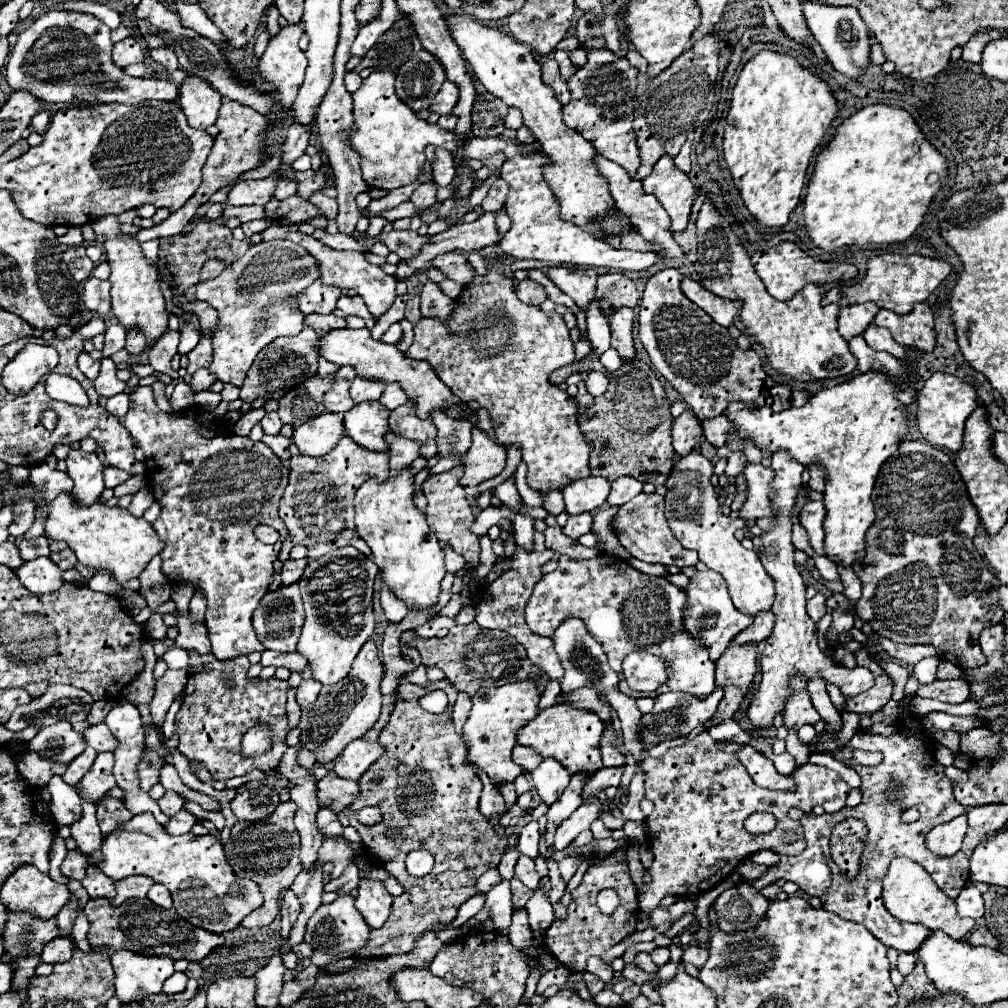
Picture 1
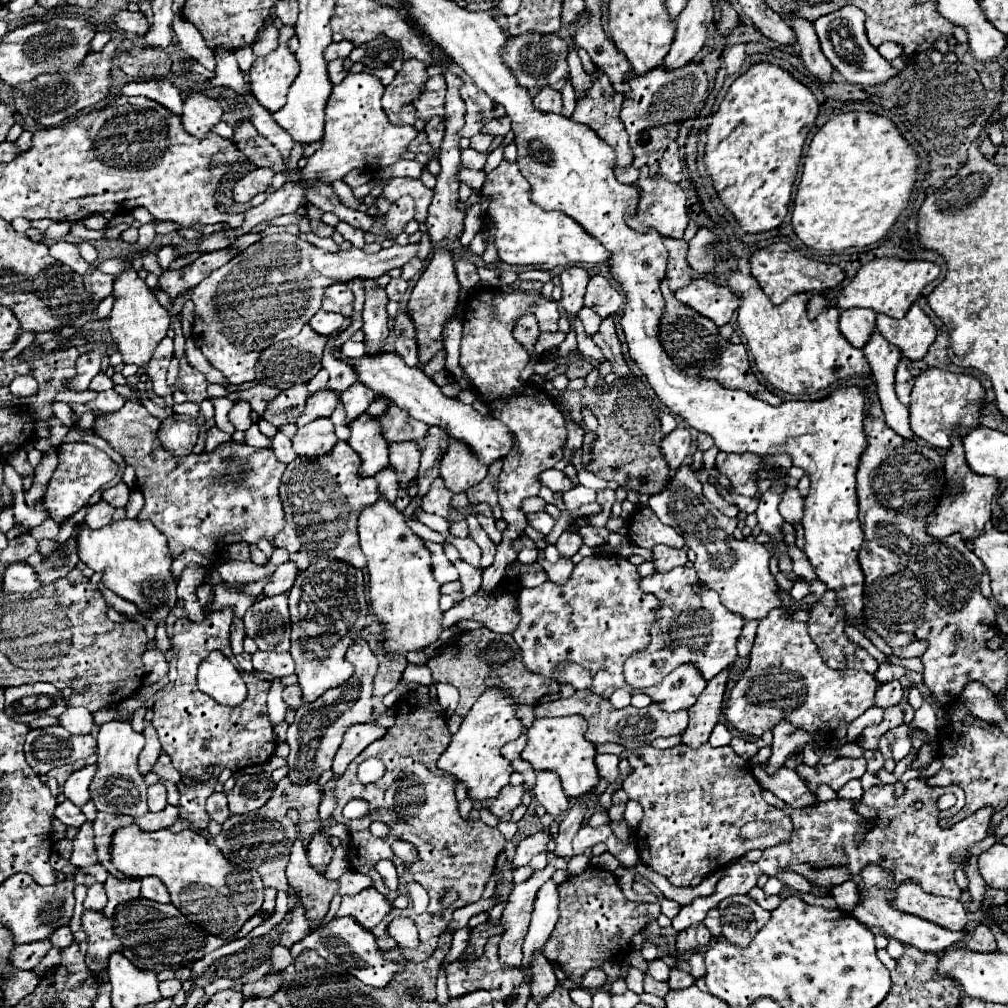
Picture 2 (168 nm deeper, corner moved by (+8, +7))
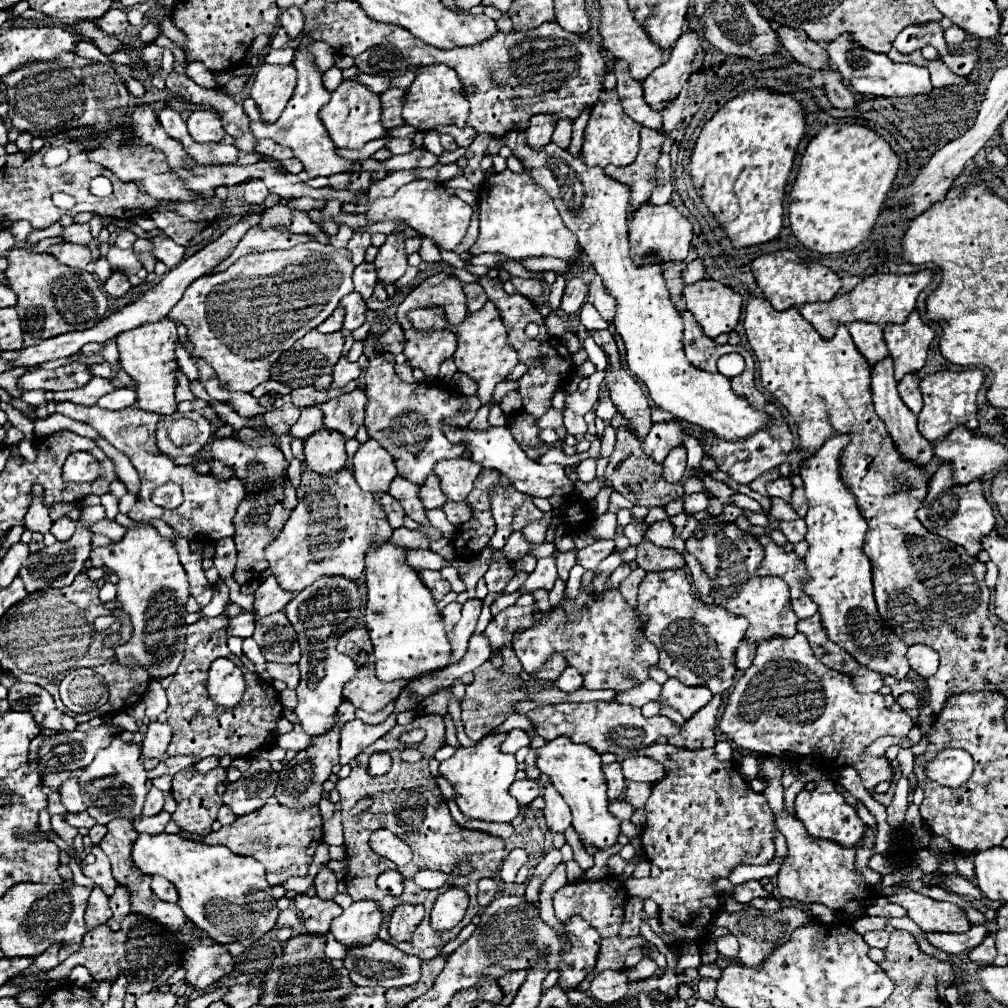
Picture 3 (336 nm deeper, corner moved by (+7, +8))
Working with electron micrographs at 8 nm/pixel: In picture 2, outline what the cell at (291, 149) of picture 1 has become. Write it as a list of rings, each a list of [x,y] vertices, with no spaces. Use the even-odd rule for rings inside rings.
[[[262,167],[252,169],[252,171],[246,173],[242,179],[236,181],[234,191],[232,191],[234,201],[236,201],[236,203],[248,203],[254,195],[264,193],[266,187],[272,183],[272,177],[274,177],[272,169],[262,169]]]

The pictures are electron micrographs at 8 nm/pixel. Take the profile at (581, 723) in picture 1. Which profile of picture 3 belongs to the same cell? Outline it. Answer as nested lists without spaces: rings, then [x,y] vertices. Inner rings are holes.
[[[557,736],[551,742],[545,742],[537,752],[537,768],[549,776],[555,790],[565,798],[573,812],[573,828],[585,846],[593,844],[597,848],[607,848],[617,842],[619,820],[613,818],[607,810],[609,798],[605,794],[605,776],[601,772],[601,756],[591,750],[587,744],[575,744],[567,736]]]

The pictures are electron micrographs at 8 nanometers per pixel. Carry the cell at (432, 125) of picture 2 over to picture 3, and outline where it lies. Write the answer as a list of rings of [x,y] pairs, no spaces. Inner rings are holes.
[[[429,130],[429,132],[425,132],[423,146],[425,146],[429,152],[433,152],[435,156],[439,156],[439,154],[443,152],[443,146],[441,146],[441,142],[439,142],[439,132],[437,132],[437,130]]]

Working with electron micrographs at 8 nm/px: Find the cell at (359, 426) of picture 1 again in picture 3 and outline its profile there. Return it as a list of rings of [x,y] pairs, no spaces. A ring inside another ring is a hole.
[[[367,440],[353,456],[353,472],[357,484],[365,492],[387,492],[391,480],[397,474],[395,460],[375,440]]]

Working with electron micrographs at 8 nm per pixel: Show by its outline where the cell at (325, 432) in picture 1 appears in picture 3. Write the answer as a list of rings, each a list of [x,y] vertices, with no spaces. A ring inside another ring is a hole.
[[[323,428],[319,432],[313,432],[311,438],[303,442],[303,452],[307,468],[331,476],[345,466],[345,436],[339,436],[339,432]]]

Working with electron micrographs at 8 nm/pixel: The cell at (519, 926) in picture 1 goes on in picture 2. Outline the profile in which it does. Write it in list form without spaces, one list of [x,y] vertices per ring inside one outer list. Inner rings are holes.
[[[538,953],[538,957],[534,959],[534,969],[530,969],[530,971],[534,977],[534,981],[530,983],[532,997],[536,1003],[540,1003],[554,991],[554,987],[558,985],[558,979],[554,975],[552,965],[548,963],[548,959],[542,953]]]

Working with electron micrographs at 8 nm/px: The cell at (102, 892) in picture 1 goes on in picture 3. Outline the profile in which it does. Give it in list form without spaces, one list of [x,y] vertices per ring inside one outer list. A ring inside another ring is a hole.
[[[95,886],[91,896],[89,896],[89,902],[87,902],[87,912],[85,912],[85,922],[87,922],[87,928],[95,928],[99,924],[105,924],[107,920],[111,918],[111,910],[109,910],[109,900],[105,896],[105,892]]]

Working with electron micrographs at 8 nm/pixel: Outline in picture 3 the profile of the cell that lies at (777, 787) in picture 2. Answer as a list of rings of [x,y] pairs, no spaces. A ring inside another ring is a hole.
[[[827,778],[817,780],[815,782],[815,790],[803,788],[797,794],[795,814],[805,824],[807,832],[811,836],[815,836],[815,838],[833,840],[833,842],[839,842],[843,846],[855,846],[861,840],[861,836],[865,834],[865,824],[857,816],[857,810],[843,800],[843,796],[835,790],[835,782],[827,780]]]

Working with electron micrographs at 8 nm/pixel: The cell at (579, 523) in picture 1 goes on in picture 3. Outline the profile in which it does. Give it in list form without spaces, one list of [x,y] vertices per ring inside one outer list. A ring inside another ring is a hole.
[[[577,550],[557,554],[557,570],[559,570],[559,576],[563,580],[569,578],[569,570],[575,566],[575,562],[577,562]]]

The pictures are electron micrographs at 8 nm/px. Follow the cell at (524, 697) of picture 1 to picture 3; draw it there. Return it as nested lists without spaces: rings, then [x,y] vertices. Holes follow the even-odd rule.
[[[489,732],[489,736],[483,736],[475,746],[459,746],[455,754],[443,760],[439,766],[439,772],[455,788],[459,810],[469,818],[479,818],[487,822],[511,822],[519,814],[519,804],[515,804],[515,798],[509,796],[509,786],[515,782],[517,762],[515,756],[503,754],[499,750],[505,738],[507,734]]]

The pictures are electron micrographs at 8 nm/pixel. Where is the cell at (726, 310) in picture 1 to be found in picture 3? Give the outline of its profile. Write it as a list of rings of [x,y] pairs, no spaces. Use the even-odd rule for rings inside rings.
[[[699,280],[683,288],[687,310],[709,338],[731,332],[741,316],[743,296],[717,280]]]

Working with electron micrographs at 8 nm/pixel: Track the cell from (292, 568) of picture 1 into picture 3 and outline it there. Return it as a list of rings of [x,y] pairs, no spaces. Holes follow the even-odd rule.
[[[269,576],[255,590],[255,602],[253,602],[255,616],[267,616],[283,610],[293,596],[295,596],[293,592],[283,592],[283,588],[279,588],[279,582],[275,580],[275,576]]]

